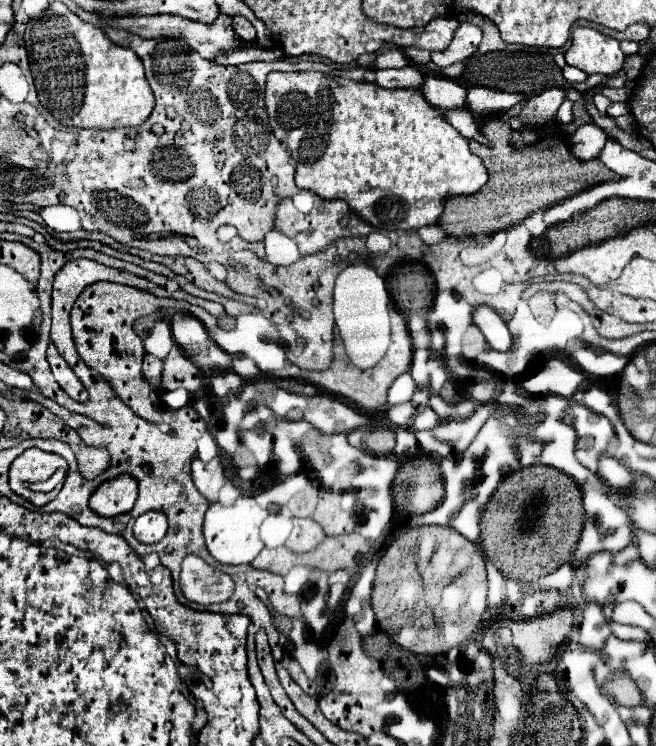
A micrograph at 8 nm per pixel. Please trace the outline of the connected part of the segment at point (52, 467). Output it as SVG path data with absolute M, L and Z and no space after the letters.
M39 448L25 450L21 456L17 456L17 460L9 468L9 486L15 494L29 500L31 504L43 506L43 504L51 502L59 490L43 494L43 492L33 492L29 488L29 484L35 480L49 478L57 468L67 468L65 458L61 458L59 454L43 452Z

